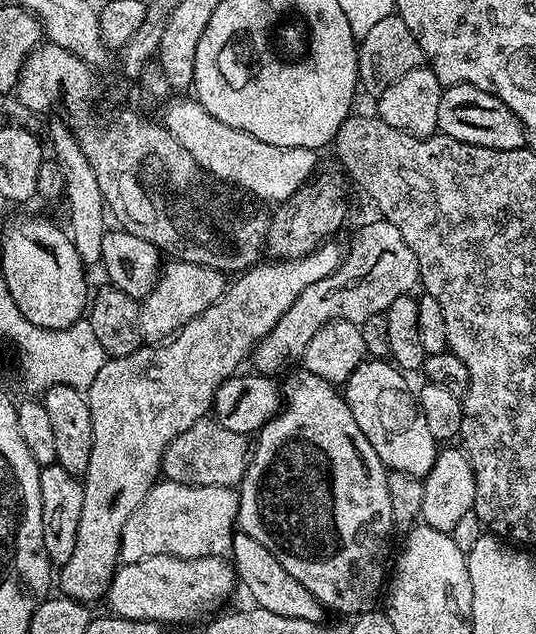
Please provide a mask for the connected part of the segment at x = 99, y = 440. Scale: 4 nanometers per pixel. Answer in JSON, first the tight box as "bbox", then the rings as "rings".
{"bbox":[56,240,344,603],"rings":[[[328,240],[303,257],[274,259],[269,262],[271,265],[259,263],[247,269],[233,278],[232,284],[215,305],[189,321],[171,340],[140,348],[132,355],[109,358],[104,367],[100,367],[96,379],[92,379],[92,387],[84,393],[92,415],[92,459],[88,459],[88,471],[82,481],[84,507],[80,510],[80,527],[76,527],[76,547],[72,550],[72,559],[60,567],[59,573],[62,574],[56,577],[57,588],[59,585],[65,596],[85,603],[101,602],[105,598],[114,571],[120,564],[118,544],[122,541],[124,525],[132,519],[132,511],[144,503],[148,491],[159,480],[162,456],[168,443],[211,412],[216,391],[241,370],[238,368],[242,360],[245,357],[247,360],[264,335],[280,323],[292,303],[296,303],[300,291],[304,291],[304,287],[312,287],[312,283],[320,283],[320,279],[332,275],[341,267],[344,249],[336,242]]]}

